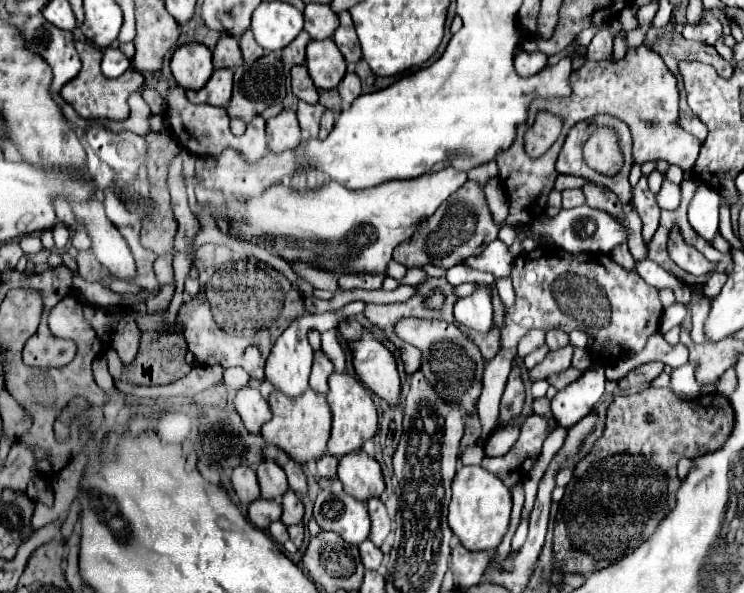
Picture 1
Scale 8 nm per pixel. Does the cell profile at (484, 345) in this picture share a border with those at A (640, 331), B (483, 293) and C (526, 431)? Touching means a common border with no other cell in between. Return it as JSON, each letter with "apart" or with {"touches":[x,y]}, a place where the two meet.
{"A":{"touches":[499,349]},"B":{"touches":[480,332]},"C":"apart"}

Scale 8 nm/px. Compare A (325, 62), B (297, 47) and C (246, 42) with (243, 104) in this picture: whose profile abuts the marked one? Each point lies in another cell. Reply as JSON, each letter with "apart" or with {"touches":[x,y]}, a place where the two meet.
{"A":"apart","B":{"touches":[280,58]},"C":{"touches":[256,60]}}

